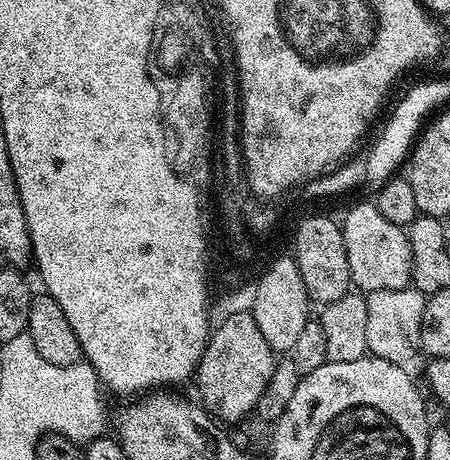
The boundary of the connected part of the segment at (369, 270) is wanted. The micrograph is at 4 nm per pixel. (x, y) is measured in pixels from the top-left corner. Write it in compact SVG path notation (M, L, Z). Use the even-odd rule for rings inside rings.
M372 202L357 204L343 218L343 225L348 236L349 249L346 250L350 266L350 281L354 289L368 294L375 290L403 290L411 284L411 246L406 229L395 226L395 222L387 222L383 214Z

